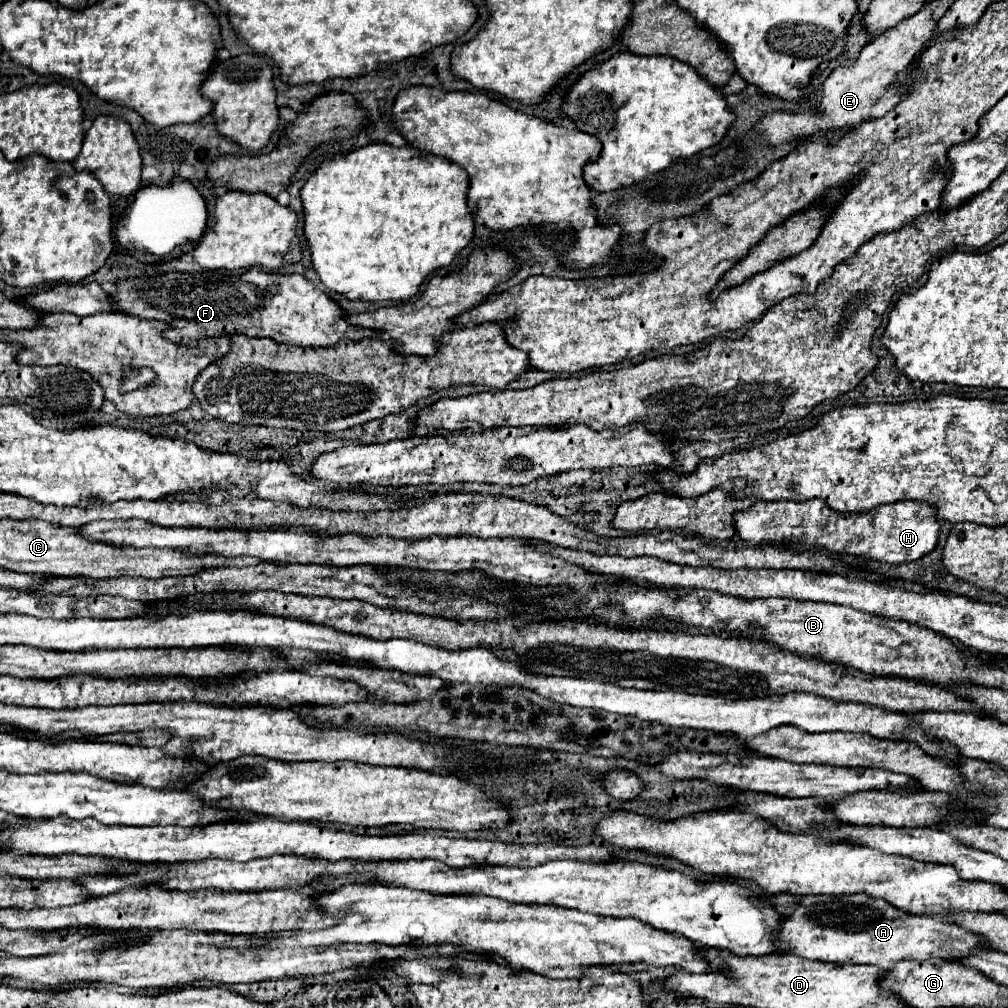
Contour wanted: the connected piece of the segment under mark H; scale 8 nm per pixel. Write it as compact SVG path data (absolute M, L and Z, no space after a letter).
M819 498L805 502L765 502L757 500L745 512L737 512L735 516L737 534L749 544L777 542L789 544L795 548L827 548L833 554L851 554L875 558L887 564L913 562L921 556L929 554L937 542L941 524L933 512L933 506L921 502L895 502L879 506L877 510L859 512L859 514L839 514L827 508L827 504Z

